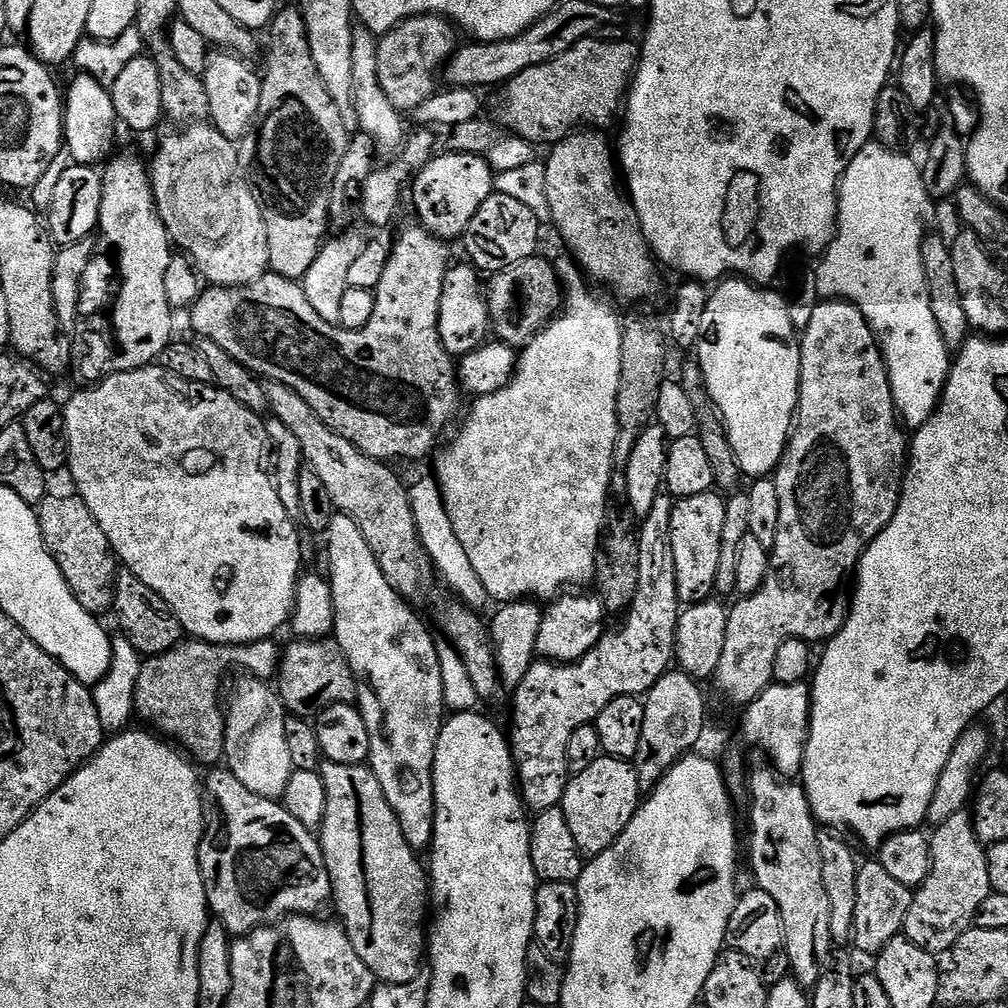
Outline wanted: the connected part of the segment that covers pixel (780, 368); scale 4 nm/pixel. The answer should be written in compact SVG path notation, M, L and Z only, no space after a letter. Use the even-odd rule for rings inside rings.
M725 278L715 285L714 291L706 302L706 314L702 314L702 334L698 334L698 342L694 349L695 363L700 366L704 375L704 384L709 390L709 396L717 404L717 410L724 420L725 430L728 431L730 446L736 455L737 466L745 477L768 478L775 473L788 448L788 437L792 434L792 426L796 419L796 403L800 397L800 342L798 331L791 324L789 301L780 297L776 292L767 292L764 286L757 286L747 278Z

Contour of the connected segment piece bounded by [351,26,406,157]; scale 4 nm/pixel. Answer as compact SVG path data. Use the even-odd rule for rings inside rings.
M363 26L352 29L353 46L351 47L351 75L353 78L353 108L357 112L359 131L369 135L376 144L376 151L381 157L391 157L404 147L406 139L405 117L401 111L391 104L378 80L378 48L377 33Z

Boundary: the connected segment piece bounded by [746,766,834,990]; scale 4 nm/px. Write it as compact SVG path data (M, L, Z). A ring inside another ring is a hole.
M771 766L757 770L746 780L746 792L752 795L752 845L748 850L752 854L752 872L756 875L755 887L766 890L774 902L778 902L778 910L782 910L782 926L784 927L784 950L787 967L791 975L805 990L816 987L818 978L826 971L824 964L834 949L834 941L830 934L830 897L826 894L826 886L822 886L822 858L818 854L818 821L812 814L808 795L804 793L803 783L792 778L785 778Z

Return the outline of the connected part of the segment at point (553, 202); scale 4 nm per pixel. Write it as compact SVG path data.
M577 130L559 144L551 145L549 152L552 153L543 161L551 223L556 224L565 246L572 251L569 252L571 259L579 264L589 281L609 284L624 300L648 300L656 292L658 261L648 247L632 201L622 191L613 141L611 144L604 136L600 130Z

